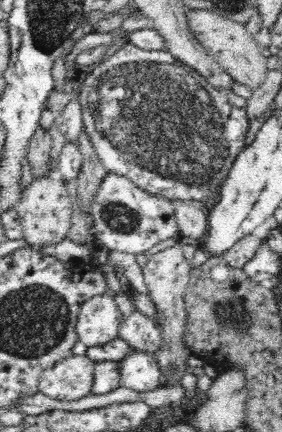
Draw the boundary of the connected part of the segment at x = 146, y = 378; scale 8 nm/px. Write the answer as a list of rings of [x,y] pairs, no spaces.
[[[132,351],[120,365],[120,384],[136,392],[148,392],[158,387],[160,369],[149,352]]]

